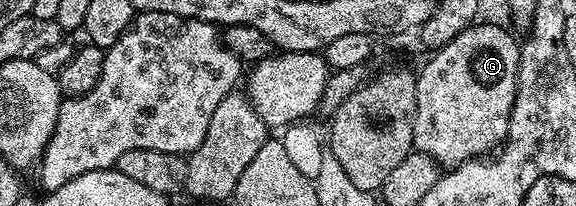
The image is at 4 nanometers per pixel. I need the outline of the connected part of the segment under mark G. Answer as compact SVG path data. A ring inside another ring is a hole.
M475 22L466 28L448 46L437 49L422 72L417 73L416 122L414 147L430 156L435 164L449 170L471 158L482 158L493 153L506 139L514 99L518 93L518 63L520 44L509 27Z

